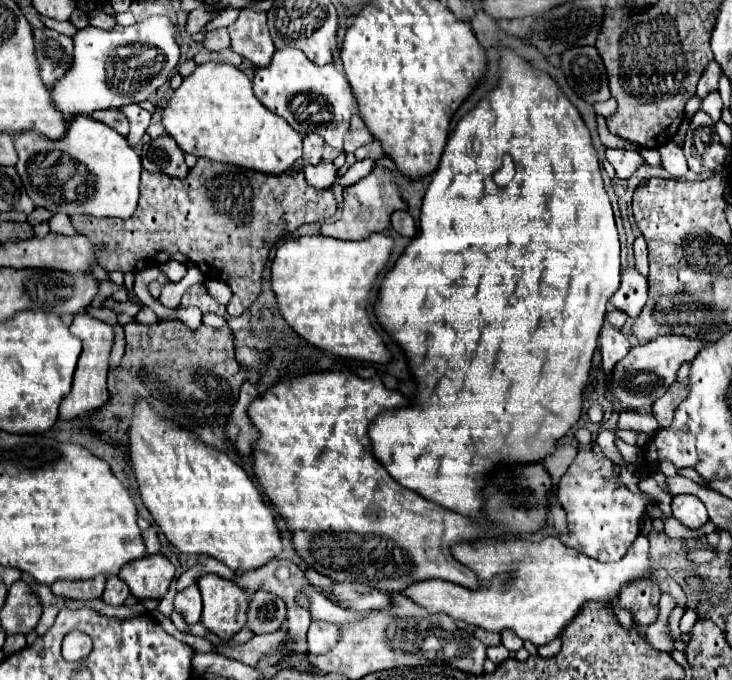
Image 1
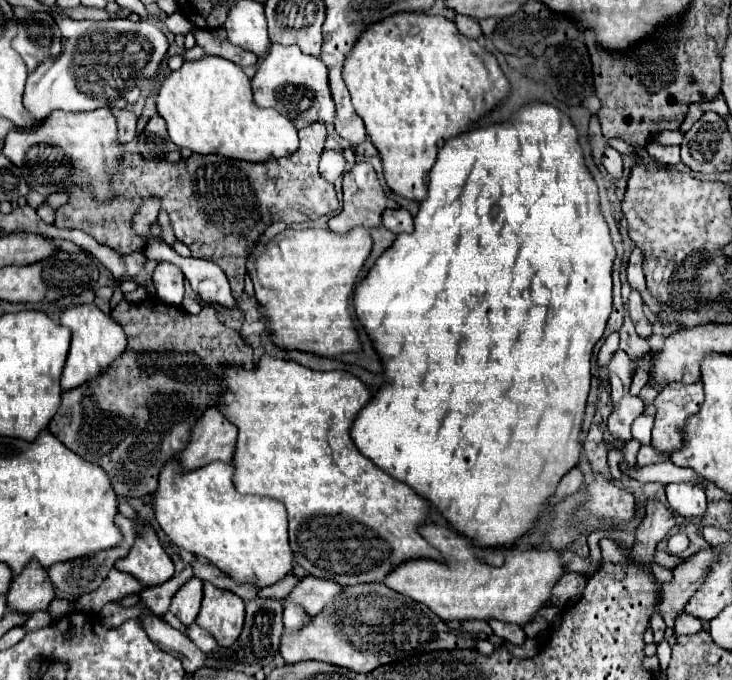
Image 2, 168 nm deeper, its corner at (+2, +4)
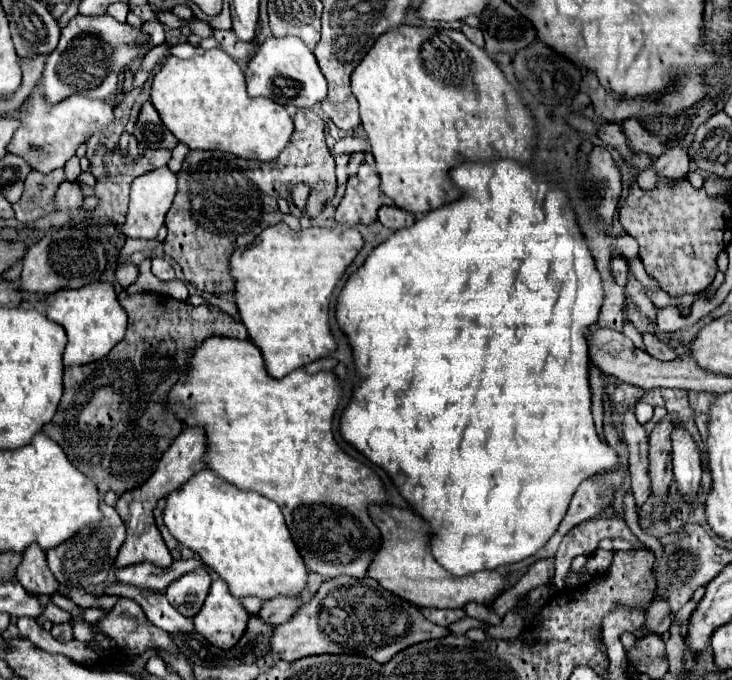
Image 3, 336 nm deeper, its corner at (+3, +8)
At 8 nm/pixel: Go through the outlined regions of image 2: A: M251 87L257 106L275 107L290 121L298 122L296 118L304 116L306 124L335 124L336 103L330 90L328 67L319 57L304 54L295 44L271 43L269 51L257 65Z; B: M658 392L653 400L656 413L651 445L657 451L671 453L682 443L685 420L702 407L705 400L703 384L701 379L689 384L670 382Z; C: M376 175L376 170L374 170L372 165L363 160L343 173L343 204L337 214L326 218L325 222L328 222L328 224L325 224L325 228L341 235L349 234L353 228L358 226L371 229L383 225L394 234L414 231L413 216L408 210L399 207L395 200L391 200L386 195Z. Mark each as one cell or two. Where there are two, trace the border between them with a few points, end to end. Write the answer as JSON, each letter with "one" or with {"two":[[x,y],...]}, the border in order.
{"A":"one","B":"one","C":{"two":[[398,207],[388,208],[381,215],[382,224]]}}

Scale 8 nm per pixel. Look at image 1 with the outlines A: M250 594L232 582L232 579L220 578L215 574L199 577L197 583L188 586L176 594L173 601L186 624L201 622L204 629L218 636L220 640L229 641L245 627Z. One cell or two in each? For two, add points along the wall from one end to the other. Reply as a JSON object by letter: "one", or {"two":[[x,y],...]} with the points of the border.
{"A":{"two":[[197,583],[202,602],[200,621]]}}

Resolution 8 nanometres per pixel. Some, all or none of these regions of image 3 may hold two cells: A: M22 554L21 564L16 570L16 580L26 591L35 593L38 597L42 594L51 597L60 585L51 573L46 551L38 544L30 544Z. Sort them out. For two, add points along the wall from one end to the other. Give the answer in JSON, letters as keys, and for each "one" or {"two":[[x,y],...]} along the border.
{"A":"one"}

